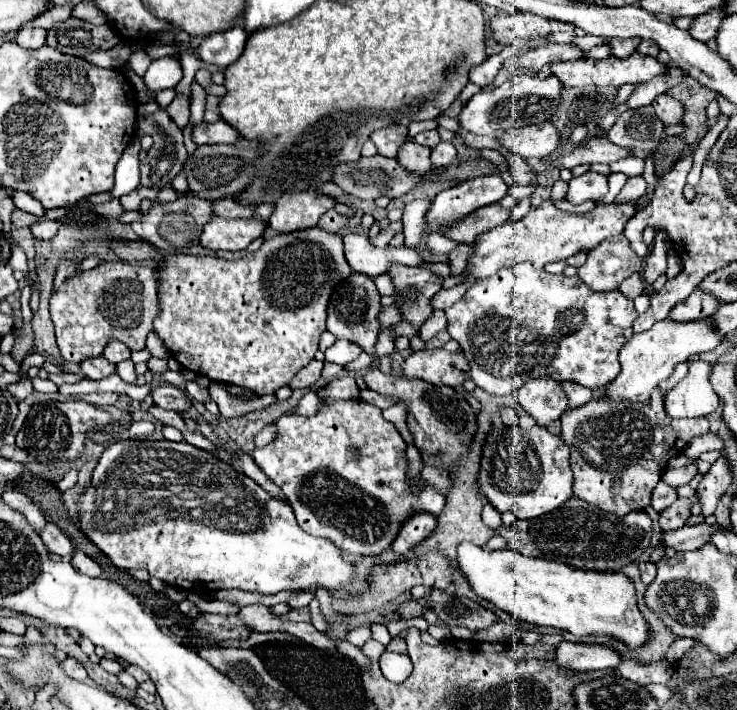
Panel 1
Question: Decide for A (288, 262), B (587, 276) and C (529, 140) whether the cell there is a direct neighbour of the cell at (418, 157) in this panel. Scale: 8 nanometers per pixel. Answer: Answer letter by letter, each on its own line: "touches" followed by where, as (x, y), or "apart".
A: apart
B: apart
C: apart

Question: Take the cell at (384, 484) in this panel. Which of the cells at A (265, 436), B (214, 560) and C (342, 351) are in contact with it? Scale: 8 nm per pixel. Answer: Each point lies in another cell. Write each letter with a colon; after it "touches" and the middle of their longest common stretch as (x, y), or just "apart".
A: touches (271, 440)
B: touches (309, 532)
C: apart

